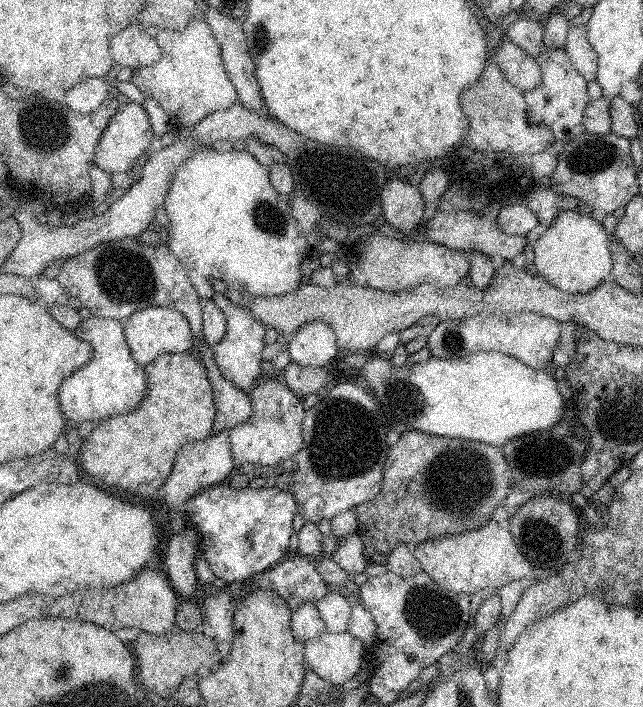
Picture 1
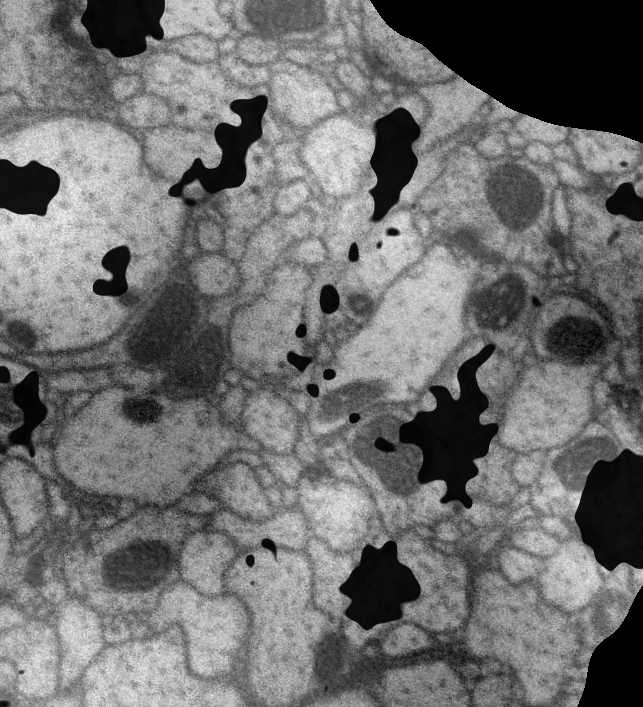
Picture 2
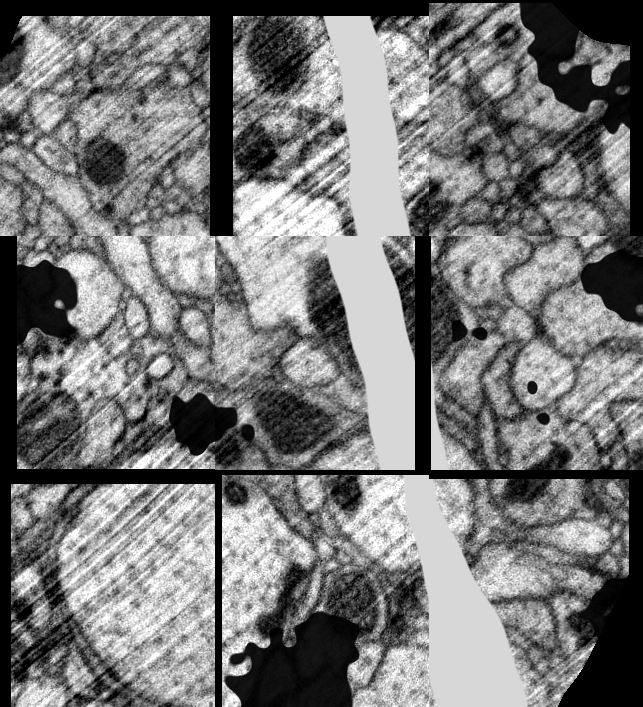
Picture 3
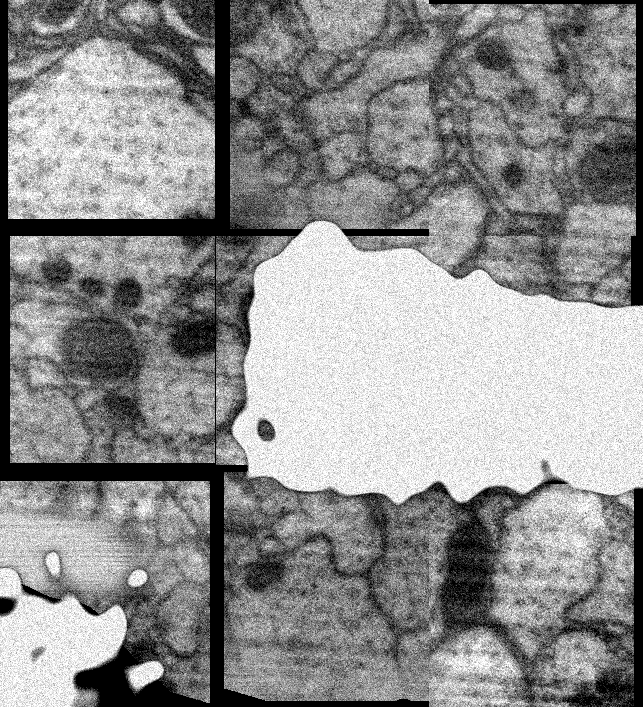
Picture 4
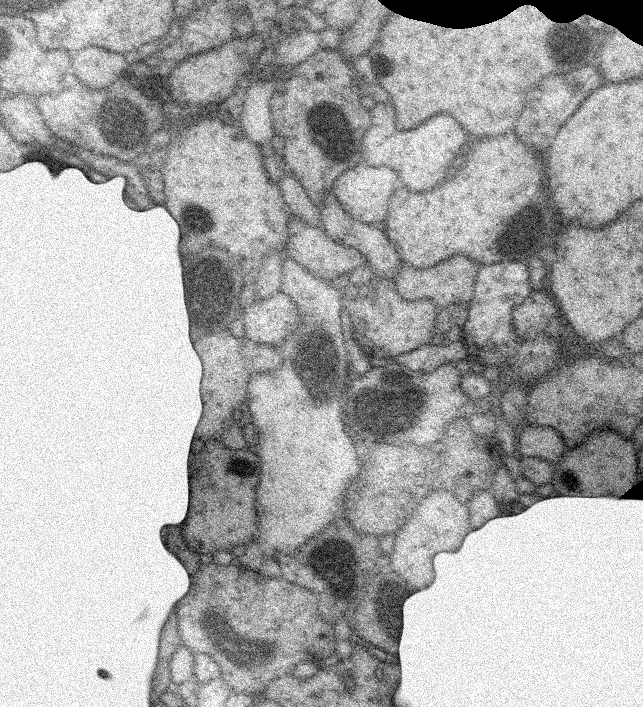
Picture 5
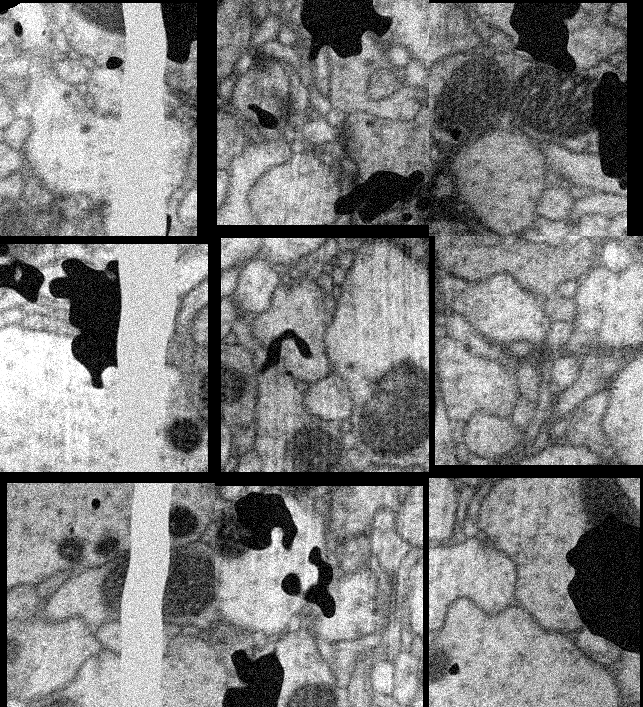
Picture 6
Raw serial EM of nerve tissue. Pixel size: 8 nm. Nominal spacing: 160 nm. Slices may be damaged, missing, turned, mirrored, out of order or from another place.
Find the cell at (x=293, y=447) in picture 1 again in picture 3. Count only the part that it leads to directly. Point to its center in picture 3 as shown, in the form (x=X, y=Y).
(x=474, y=264)

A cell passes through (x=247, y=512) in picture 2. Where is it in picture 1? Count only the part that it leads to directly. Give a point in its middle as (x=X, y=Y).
(x=240, y=356)

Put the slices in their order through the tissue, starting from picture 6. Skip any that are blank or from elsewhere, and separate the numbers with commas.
6, 4, 3, 5, 2, 1

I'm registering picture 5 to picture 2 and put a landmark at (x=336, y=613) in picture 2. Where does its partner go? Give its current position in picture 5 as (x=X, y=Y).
(x=485, y=267)

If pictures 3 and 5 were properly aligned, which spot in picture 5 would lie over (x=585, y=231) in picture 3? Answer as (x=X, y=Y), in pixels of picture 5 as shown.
(x=497, y=277)

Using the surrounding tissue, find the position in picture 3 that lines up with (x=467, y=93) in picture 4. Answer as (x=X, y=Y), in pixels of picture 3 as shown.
(x=145, y=196)

